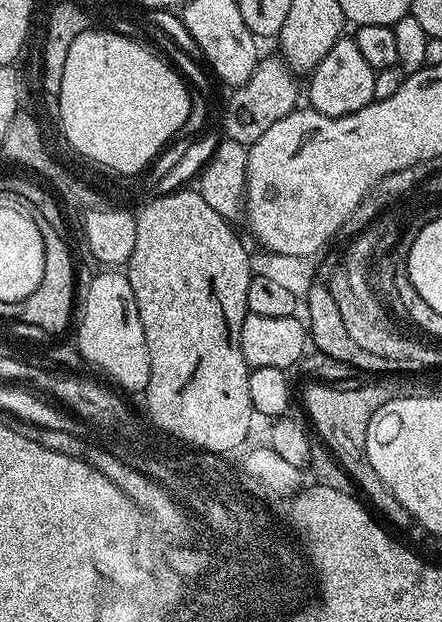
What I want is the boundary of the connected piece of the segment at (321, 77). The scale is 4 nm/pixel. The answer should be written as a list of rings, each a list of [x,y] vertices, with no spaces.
[[[341,37],[325,53],[322,61],[310,72],[311,84],[307,87],[310,110],[325,113],[325,117],[345,117],[365,109],[365,105],[375,102],[374,79],[376,68],[371,68],[372,60],[355,44],[354,38]]]

